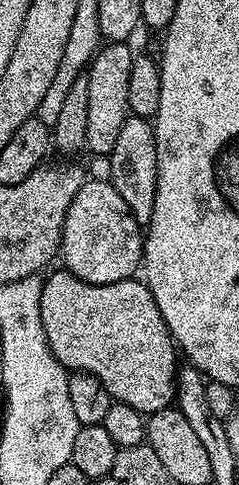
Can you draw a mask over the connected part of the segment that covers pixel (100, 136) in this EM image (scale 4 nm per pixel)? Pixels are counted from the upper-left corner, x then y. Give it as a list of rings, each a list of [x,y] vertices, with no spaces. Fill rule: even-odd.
[[[106,42],[101,45],[89,63],[88,71],[88,134],[86,148],[102,158],[109,157],[112,146],[124,126],[126,117],[131,115],[128,106],[128,77],[132,71],[135,53],[126,42]]]

